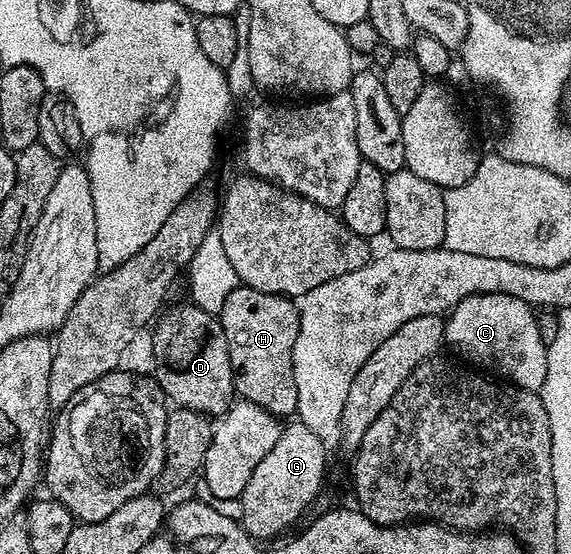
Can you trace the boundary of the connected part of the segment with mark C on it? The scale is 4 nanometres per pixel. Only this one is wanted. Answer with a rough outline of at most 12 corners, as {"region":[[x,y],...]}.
{"region":[[476,293],[444,344],[470,366],[540,393],[547,346],[534,306]]}

